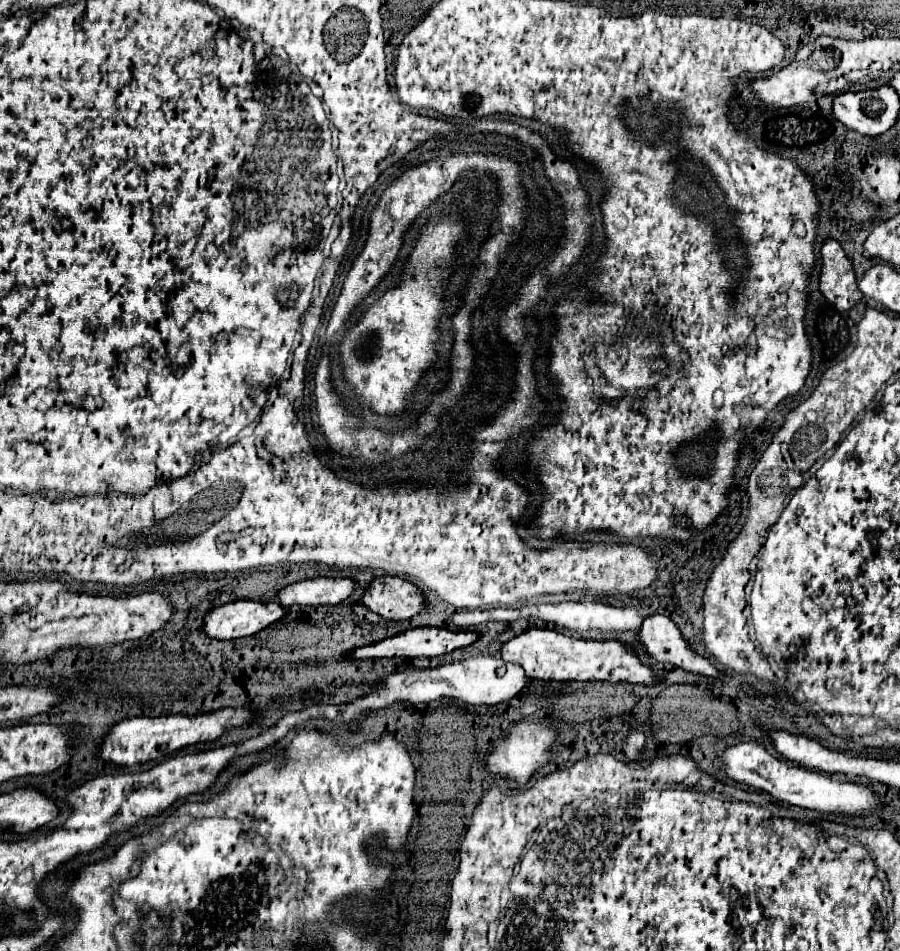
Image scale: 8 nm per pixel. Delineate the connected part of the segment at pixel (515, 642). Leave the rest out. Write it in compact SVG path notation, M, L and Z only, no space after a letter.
M532 628L514 636L500 648L504 662L520 664L528 678L534 680L608 680L608 682L632 682L632 684L654 684L656 678L648 666L644 666L636 654L624 648L620 642L600 640L578 640L564 636L554 630Z

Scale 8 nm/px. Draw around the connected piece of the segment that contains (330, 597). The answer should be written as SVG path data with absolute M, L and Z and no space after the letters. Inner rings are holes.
M308 578L284 586L276 594L276 602L284 608L294 604L298 606L320 606L320 604L338 604L348 598L356 588L356 582L350 578Z

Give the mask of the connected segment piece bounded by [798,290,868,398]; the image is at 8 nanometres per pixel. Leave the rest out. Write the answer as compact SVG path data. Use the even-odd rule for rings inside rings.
M810 290L808 308L806 308L806 316L804 316L804 328L808 332L808 340L810 340L810 348L812 348L812 368L810 368L806 386L800 390L802 396L798 396L798 398L808 396L812 392L812 388L816 388L824 368L830 368L852 354L852 350L856 348L856 322L864 316L866 308L868 308L868 304L860 302L846 312L838 312L834 306L826 304L824 296L818 290Z

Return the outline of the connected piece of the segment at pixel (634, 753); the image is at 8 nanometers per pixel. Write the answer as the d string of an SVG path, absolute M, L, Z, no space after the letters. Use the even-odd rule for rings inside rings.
M632 732L628 734L628 740L624 744L624 752L628 756L628 760L638 760L638 752L644 748L644 742L646 742L646 736L642 732Z

